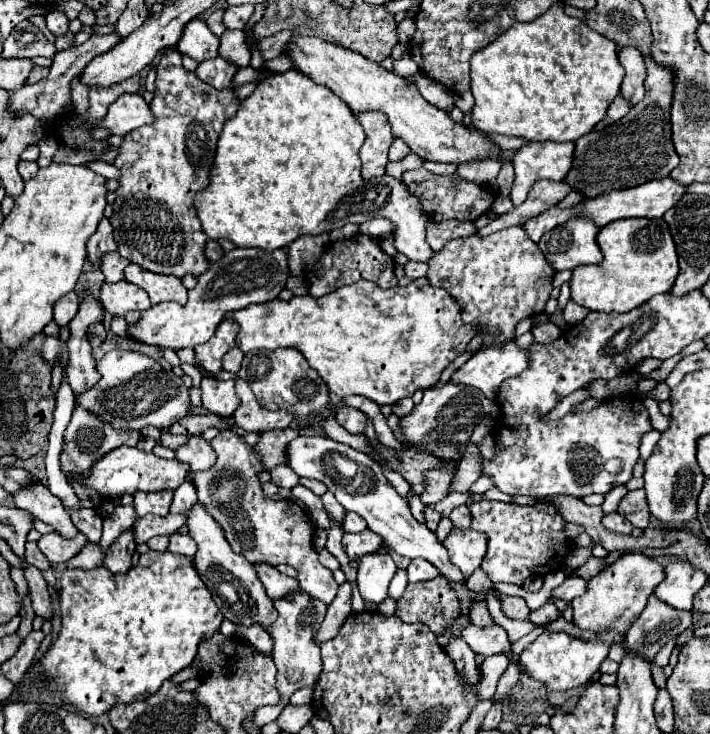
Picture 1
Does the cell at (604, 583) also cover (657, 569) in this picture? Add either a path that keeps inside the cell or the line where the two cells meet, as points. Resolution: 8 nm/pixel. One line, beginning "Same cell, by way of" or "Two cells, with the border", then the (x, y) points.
Same cell, by way of (614, 582), (621, 572)

